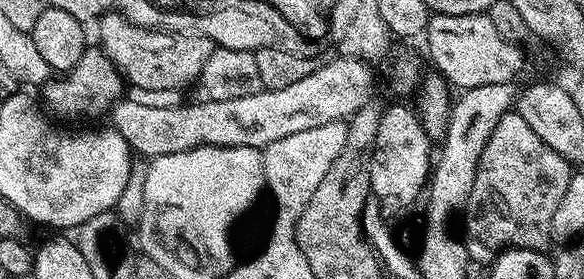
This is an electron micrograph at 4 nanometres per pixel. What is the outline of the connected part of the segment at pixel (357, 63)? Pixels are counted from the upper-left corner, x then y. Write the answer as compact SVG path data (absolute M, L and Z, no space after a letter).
M335 57L286 88L262 89L254 96L242 96L238 100L201 100L193 106L150 108L150 104L138 104L128 96L112 107L111 125L120 131L137 155L145 154L148 160L199 146L263 148L274 144L274 140L282 140L282 136L318 128L318 124L343 122L373 101L372 89L376 86L372 79L373 67L360 58Z

